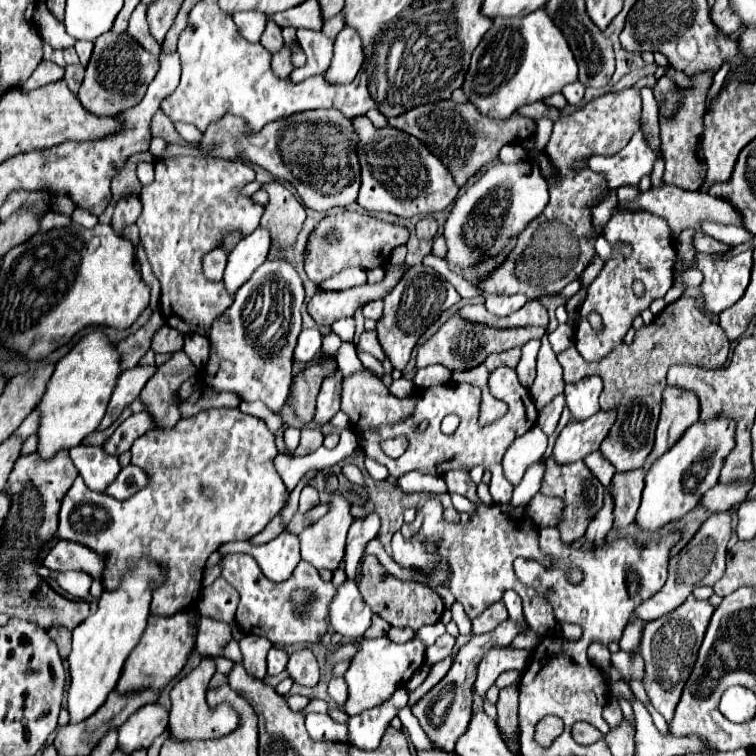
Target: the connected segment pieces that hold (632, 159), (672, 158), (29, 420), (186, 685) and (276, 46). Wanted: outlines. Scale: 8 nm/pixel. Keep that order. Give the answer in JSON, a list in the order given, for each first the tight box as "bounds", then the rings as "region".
[{"bounds":[588,131,656,189],"region":[[[638,131],[630,143],[612,157],[594,155],[590,157],[588,167],[594,173],[600,173],[606,181],[606,189],[620,189],[620,187],[636,187],[640,177],[652,173],[656,153],[648,147],[642,131]]]},{"bounds":[659,73,712,191],"region":[[[702,73],[691,78],[693,83],[692,91],[684,91],[684,105],[680,107],[680,111],[666,121],[665,117],[659,118],[660,135],[662,135],[662,153],[666,159],[666,171],[662,181],[666,185],[676,185],[680,189],[688,189],[688,191],[696,191],[706,175],[706,165],[704,161],[700,161],[698,157],[698,143],[694,141],[694,135],[703,133],[703,116],[705,112],[705,101],[712,85],[711,73]]]},{"bounds":[15,410,40,440],"region":[[[37,410],[32,411],[28,417],[21,423],[20,427],[16,430],[15,434],[20,435],[22,440],[35,434],[40,424],[40,413]]]},{"bounds":[170,657,240,741],"region":[[[204,657],[202,663],[182,681],[174,685],[170,691],[172,699],[172,709],[170,709],[170,739],[176,741],[194,741],[194,739],[220,739],[232,733],[240,719],[238,713],[232,709],[228,703],[223,703],[217,707],[217,710],[210,709],[206,703],[206,687],[216,673],[216,663],[210,657]]]},{"bounds":[260,19,284,53],"region":[[[268,19],[268,25],[266,25],[266,31],[262,33],[262,39],[260,39],[260,43],[270,51],[270,53],[276,53],[276,51],[280,51],[282,49],[282,45],[284,45],[284,39],[282,39],[282,33],[280,33],[280,27],[272,21],[272,19]]]}]

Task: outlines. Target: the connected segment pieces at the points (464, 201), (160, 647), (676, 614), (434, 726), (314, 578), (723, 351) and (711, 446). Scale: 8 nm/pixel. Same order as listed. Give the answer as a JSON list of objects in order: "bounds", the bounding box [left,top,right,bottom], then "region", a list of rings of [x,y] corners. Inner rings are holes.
[{"bounds":[444,161,548,267],"region":[[[498,161],[496,165],[488,167],[470,187],[466,187],[466,191],[454,203],[454,209],[444,225],[444,237],[448,243],[446,261],[456,267],[468,267],[468,265],[484,261],[488,255],[496,255],[498,251],[504,249],[504,245],[510,241],[510,237],[520,235],[524,231],[524,227],[536,215],[542,213],[546,203],[548,203],[548,185],[534,161],[520,161],[514,165],[506,165],[506,163]]]},{"bounds":[116,609,198,693],"region":[[[194,609],[176,613],[172,617],[150,615],[140,643],[134,647],[134,651],[130,653],[130,657],[124,665],[124,673],[118,681],[116,691],[132,693],[132,691],[144,689],[144,687],[152,687],[152,689],[160,691],[166,683],[170,683],[182,671],[190,653],[194,651],[196,625],[198,625],[198,617],[196,617]]]},{"bounds":[640,595,716,721],"region":[[[690,595],[672,613],[664,615],[660,619],[654,619],[650,623],[644,623],[642,641],[640,641],[640,653],[644,659],[644,689],[650,697],[650,703],[654,705],[654,709],[666,721],[672,721],[672,717],[674,717],[674,709],[680,701],[684,683],[692,673],[700,643],[704,639],[704,633],[706,633],[706,627],[708,627],[708,621],[710,621],[714,609],[716,607],[710,601],[700,601]]]},{"bounds":[412,617,520,753],"region":[[[508,617],[508,621],[502,621],[494,631],[484,633],[484,635],[474,635],[470,639],[470,643],[466,643],[464,647],[458,649],[448,675],[432,691],[428,691],[416,705],[412,705],[412,713],[420,721],[420,727],[428,735],[434,749],[444,751],[444,753],[454,751],[458,737],[464,733],[464,729],[468,727],[468,721],[472,717],[472,685],[476,679],[476,669],[478,669],[480,659],[492,647],[510,645],[518,633],[520,633],[520,627]]]},{"bounds":[222,553,336,645],"region":[[[232,553],[232,555],[226,555],[222,563],[224,563],[222,577],[240,593],[240,605],[238,605],[238,611],[236,611],[236,623],[238,623],[240,633],[266,637],[274,645],[320,643],[322,641],[322,637],[328,631],[328,623],[326,623],[328,601],[332,601],[332,597],[336,597],[336,587],[332,583],[322,581],[316,567],[312,567],[306,561],[300,561],[296,571],[294,571],[294,579],[274,583],[274,581],[264,577],[258,563],[250,555]],[[294,589],[312,589],[316,593],[316,599],[312,601],[312,607],[310,607],[310,615],[304,617],[304,619],[298,619],[292,613],[290,593]]]},{"bounds":[557,297,730,471],"region":[[[680,297],[678,301],[666,305],[666,309],[654,317],[650,325],[636,331],[630,345],[620,343],[604,361],[586,363],[575,346],[557,355],[563,369],[563,379],[576,383],[585,376],[600,375],[604,381],[604,391],[599,397],[601,410],[608,411],[618,405],[618,419],[604,439],[600,451],[616,467],[616,471],[640,469],[654,447],[654,431],[660,415],[660,399],[666,387],[666,371],[672,363],[692,363],[704,369],[722,367],[728,359],[730,341],[720,325],[706,315],[692,297]]]},{"bounds":[636,417,736,531],"region":[[[716,417],[708,421],[696,421],[672,449],[668,449],[646,471],[646,487],[642,493],[642,505],[636,515],[636,523],[646,531],[656,531],[666,523],[684,517],[702,495],[718,483],[724,459],[732,451],[736,433],[736,421],[730,417]]]}]

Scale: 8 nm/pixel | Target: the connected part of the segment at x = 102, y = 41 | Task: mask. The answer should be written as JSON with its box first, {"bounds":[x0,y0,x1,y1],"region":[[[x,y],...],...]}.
{"bounds":[78,31,158,115],"region":[[[108,31],[94,43],[94,51],[86,67],[78,99],[84,105],[84,109],[92,111],[94,115],[118,115],[138,105],[156,73],[158,57],[152,57],[152,53],[148,53],[130,35]]]}

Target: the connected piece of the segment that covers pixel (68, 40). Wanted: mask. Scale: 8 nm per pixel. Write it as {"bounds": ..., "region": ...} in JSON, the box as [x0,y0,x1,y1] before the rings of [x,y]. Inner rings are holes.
{"bounds":[34,5,76,49],"region":[[[44,5],[36,7],[34,23],[40,31],[40,37],[54,49],[66,49],[66,47],[72,47],[76,43],[76,39],[66,33],[64,23],[58,21],[56,17],[52,17],[52,13]]]}

